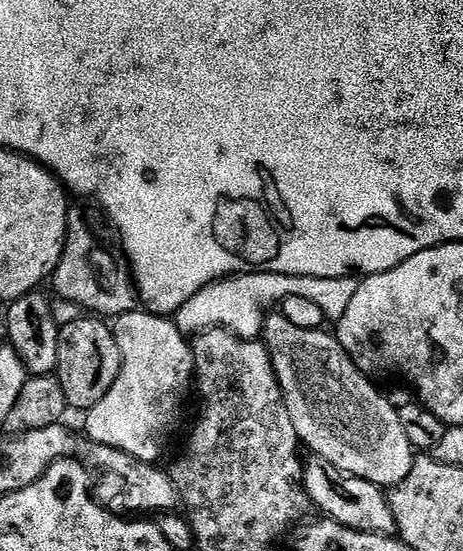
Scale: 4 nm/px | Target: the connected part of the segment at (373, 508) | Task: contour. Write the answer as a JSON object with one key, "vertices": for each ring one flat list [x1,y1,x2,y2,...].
{"vertices":[[316,456,310,457,303,466,305,491,309,493,309,501,322,511,324,517,343,524,352,530,375,532,376,534,393,534,396,531,395,516,389,507,389,499,382,487,371,484,359,476,351,476,329,462]]}

